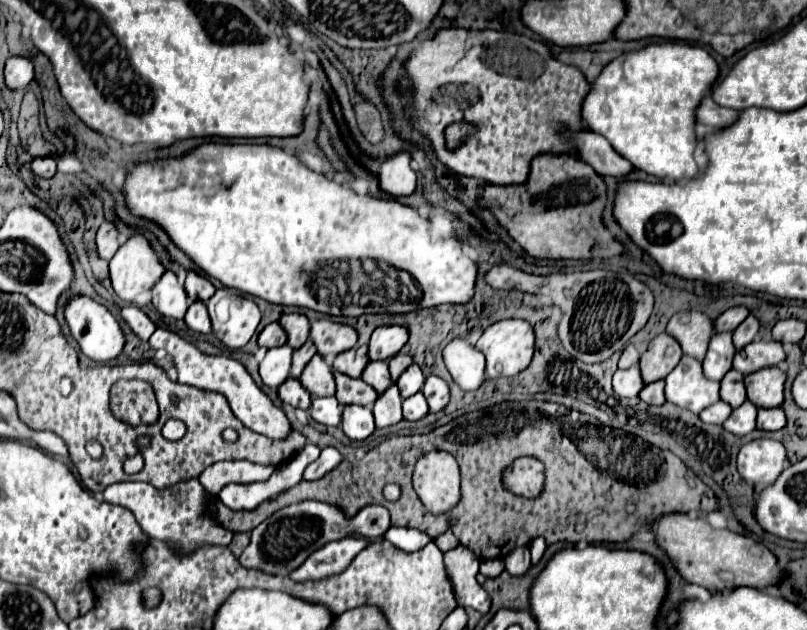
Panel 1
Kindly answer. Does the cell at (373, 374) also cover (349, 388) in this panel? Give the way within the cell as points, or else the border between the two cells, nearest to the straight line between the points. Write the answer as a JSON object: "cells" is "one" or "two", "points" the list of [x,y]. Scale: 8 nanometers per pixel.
{"cells":"two","points":[[361,378],[362,380],[364,380],[364,382],[366,382],[366,384],[372,386],[372,388],[376,390],[376,392],[379,395]]}

